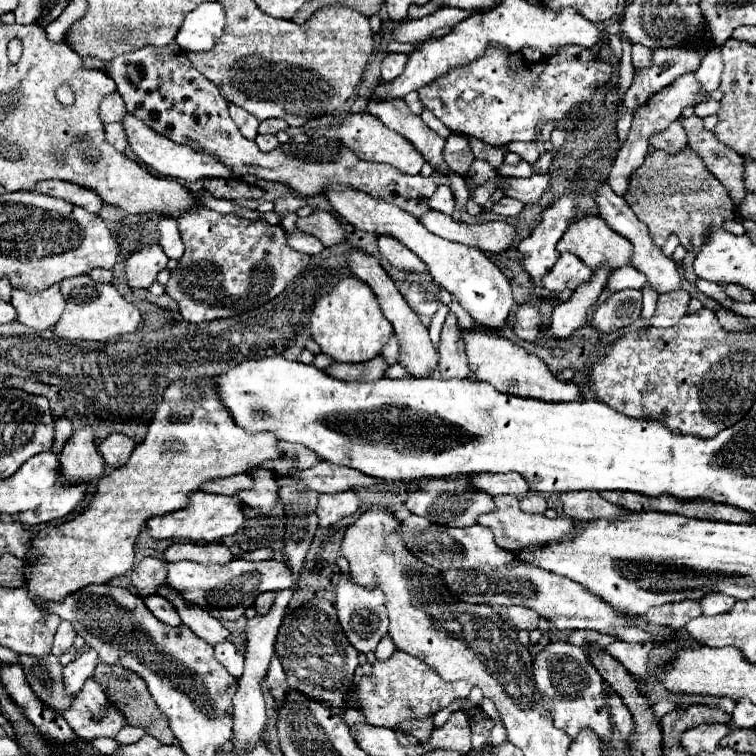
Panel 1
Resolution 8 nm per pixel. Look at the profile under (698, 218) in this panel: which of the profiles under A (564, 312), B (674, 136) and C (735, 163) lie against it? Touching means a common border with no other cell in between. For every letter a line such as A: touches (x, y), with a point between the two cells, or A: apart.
A: apart
B: touches (670, 152)
C: touches (712, 173)

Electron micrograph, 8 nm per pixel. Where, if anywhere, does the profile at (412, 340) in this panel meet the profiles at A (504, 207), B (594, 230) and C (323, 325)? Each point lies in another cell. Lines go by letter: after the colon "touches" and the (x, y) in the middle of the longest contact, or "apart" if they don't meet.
A: apart
B: apart
C: touches (377, 300)

